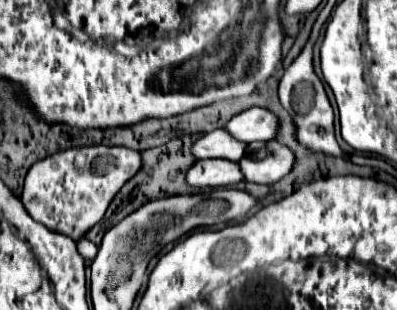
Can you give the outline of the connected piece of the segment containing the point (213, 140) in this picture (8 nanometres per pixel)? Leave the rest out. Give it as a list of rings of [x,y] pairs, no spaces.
[[[213,130],[199,138],[193,146],[193,154],[197,160],[203,158],[225,158],[225,160],[241,160],[247,144],[233,138],[227,130]]]

